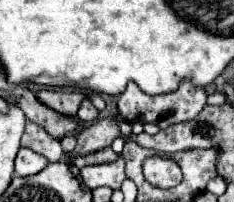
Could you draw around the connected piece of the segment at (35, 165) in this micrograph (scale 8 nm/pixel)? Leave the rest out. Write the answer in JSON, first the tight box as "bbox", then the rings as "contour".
{"bbox":[16,148,48,176],"contour":[[[20,148],[18,156],[16,156],[16,174],[18,176],[32,176],[32,174],[40,172],[46,164],[48,164],[48,160],[44,156],[36,154],[34,150]]]}

